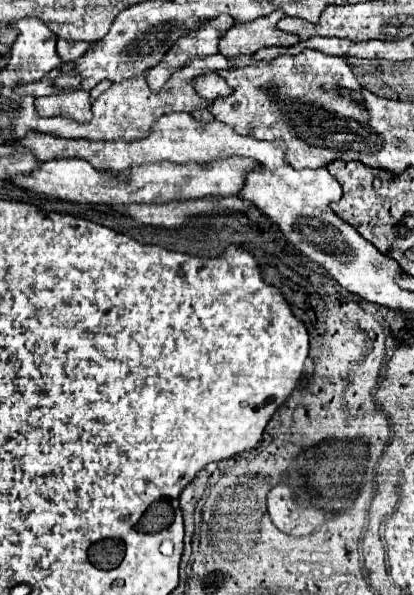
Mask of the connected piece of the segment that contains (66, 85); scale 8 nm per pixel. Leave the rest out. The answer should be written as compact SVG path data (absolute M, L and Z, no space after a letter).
M66 62L58 68L58 78L54 80L54 94L36 98L36 110L40 116L66 114L76 122L86 122L92 118L90 94L80 88L80 76L74 74L74 64Z

